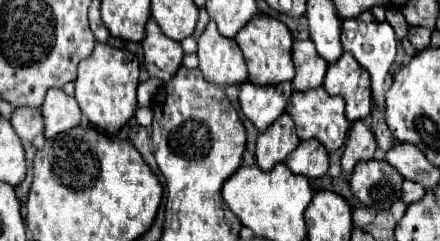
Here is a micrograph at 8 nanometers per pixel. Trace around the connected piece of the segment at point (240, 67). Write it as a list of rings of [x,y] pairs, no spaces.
[[[209,20],[205,32],[199,38],[199,70],[213,84],[241,84],[247,80],[247,66],[239,46],[233,38],[219,34],[213,20]]]

